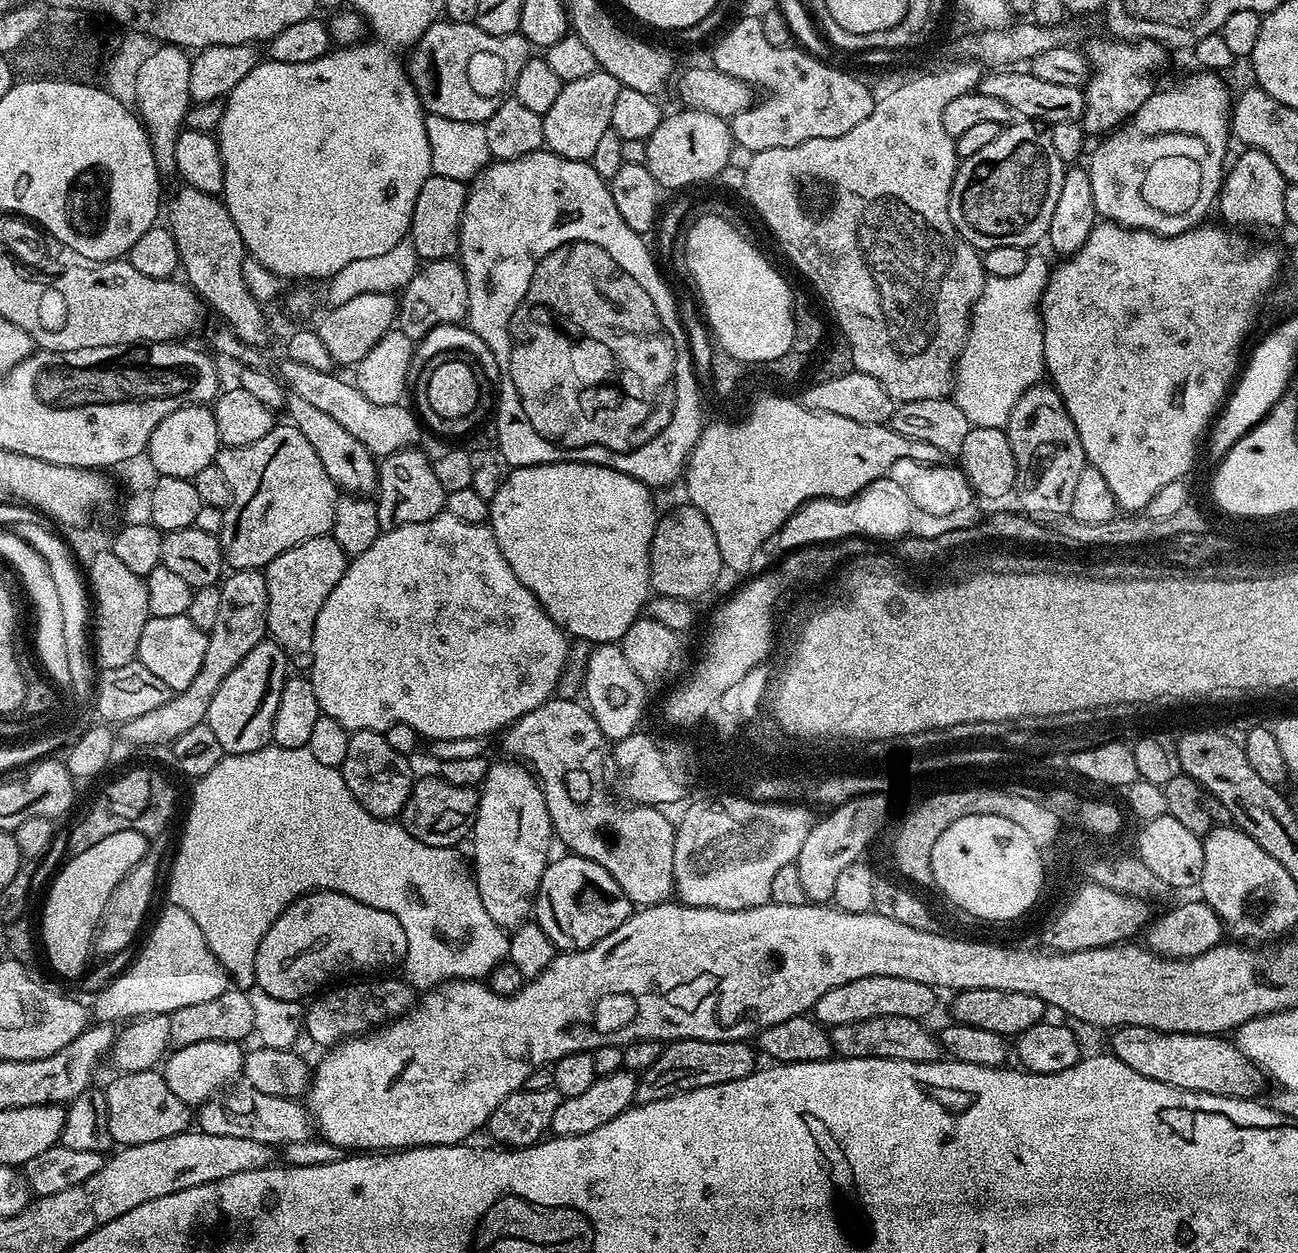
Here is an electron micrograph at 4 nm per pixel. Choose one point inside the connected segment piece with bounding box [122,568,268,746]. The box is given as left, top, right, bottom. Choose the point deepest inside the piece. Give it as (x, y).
(242, 623)

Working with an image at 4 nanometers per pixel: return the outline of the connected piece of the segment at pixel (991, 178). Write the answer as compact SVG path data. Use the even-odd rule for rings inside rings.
M1013 122L1001 127L994 142L978 150L978 154L970 154L959 161L950 190L950 222L954 222L961 238L977 250L994 246L1035 249L1032 247L1047 237L1050 217L1054 215L1054 205L1062 190L1065 167L1062 158L1054 154L1054 146L1047 131L1039 123Z

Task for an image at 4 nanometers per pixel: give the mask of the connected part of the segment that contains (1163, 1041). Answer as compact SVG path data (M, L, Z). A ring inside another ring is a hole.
M1126 1024L1115 1029L1111 1036L1111 1055L1126 1062L1130 1070L1138 1070L1138 1074L1154 1078L1154 1082L1166 1082L1166 1086L1178 1086L1182 1090L1245 1098L1257 1097L1264 1088L1264 1069L1223 1035L1163 1032L1137 1024Z

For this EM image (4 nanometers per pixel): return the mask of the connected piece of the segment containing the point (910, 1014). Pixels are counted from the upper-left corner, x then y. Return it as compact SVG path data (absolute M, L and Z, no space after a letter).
M893 976L854 978L854 982L846 982L846 986L834 986L834 990L826 990L826 994L818 998L814 1016L825 1026L862 1022L866 1018L879 1016L897 1016L923 1021L924 1012L930 1011L935 1006L936 996L938 996L937 989L922 982L910 982L910 978Z

